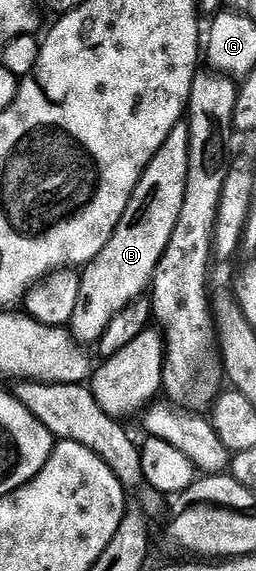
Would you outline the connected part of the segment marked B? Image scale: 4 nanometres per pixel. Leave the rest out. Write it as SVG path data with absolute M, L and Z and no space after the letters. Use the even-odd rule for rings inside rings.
M180 122L172 129L138 182L137 194L146 195L142 208L138 212L135 210L118 226L112 241L81 272L82 301L78 304L72 324L72 334L77 342L97 344L110 322L128 305L132 305L132 301L143 298L151 290L158 262L164 257L176 223L180 220L188 189L189 167L190 128L185 122Z

